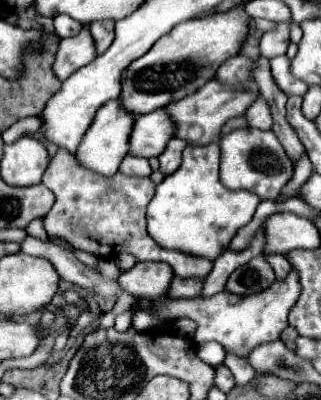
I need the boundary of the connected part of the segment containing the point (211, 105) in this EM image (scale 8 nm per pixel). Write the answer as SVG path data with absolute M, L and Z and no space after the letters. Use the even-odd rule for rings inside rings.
M210 80L204 88L196 90L194 94L168 104L164 110L166 110L166 114L170 114L172 122L176 122L174 136L186 140L188 144L198 144L198 146L214 142L220 136L222 126L230 118L236 118L236 116L244 114L246 108L252 104L252 100L258 96L256 82L252 82L250 86L252 86L250 90L232 90L230 86L220 84L218 80Z

